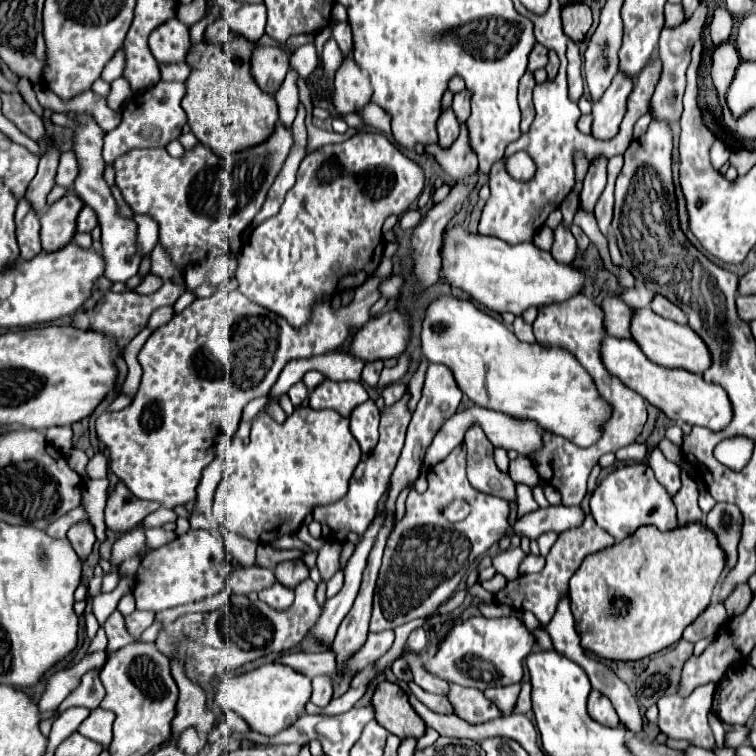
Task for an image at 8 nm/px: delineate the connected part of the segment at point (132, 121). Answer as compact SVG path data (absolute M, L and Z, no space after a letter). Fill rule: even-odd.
M159 82L143 94L131 96L121 108L121 124L103 136L103 160L111 164L123 152L133 148L165 148L171 140L177 140L187 124L181 100L185 96L183 82Z

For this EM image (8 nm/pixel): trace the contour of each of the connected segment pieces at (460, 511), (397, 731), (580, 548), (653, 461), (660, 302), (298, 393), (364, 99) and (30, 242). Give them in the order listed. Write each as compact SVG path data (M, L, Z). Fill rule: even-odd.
M455 500L455 502L451 502L451 504L447 506L445 516L447 516L447 520L451 520L451 522L459 522L459 520L465 520L465 518L469 516L469 512L471 512L471 506L469 506L465 500Z
M383 680L377 686L371 704L375 706L377 722L401 740L421 738L425 734L423 720L417 716L415 708L411 708L409 696L399 684Z
M589 514L581 528L573 528L569 532L559 534L555 546L551 548L551 552L545 558L547 562L545 562L545 568L541 572L537 572L537 574L523 574L517 580L507 582L507 586L495 594L495 600L501 602L501 604L511 606L513 610L529 610L529 612L533 612L537 616L537 620L545 626L553 618L557 602L567 592L569 578L581 566L583 558L593 554L593 552L599 552L599 550L603 550L607 546L613 546L613 538L603 528L599 528L595 524L593 516Z
M659 448L651 450L651 458L647 462L655 474L655 478L665 486L665 490L675 496L681 488L681 468L673 462L669 462Z
M659 294L653 298L651 308L653 308L655 314L659 314L659 316L663 316L663 318L669 318L669 320L679 322L679 324L687 324L687 316L681 312L681 308L673 306L669 300L665 300L665 298L659 296Z
M297 382L297 384L293 384L293 386L291 386L291 390L289 390L287 394L289 394L289 398L291 398L293 406L301 406L301 404L307 400L309 390L307 390L307 386L305 386L303 382Z
M347 56L335 74L335 92L331 98L335 112L359 112L371 102L371 94L373 88L369 76L355 64L351 56Z
M25 198L19 200L17 212L23 212L23 214L17 214L15 218L15 226L17 226L15 234L21 248L21 258L31 260L43 250L39 242L39 214L31 208L31 204Z

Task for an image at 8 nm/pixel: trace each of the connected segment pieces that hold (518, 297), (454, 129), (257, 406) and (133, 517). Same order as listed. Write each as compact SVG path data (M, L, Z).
M453 224L443 234L441 274L451 288L461 288L473 300L493 312L513 312L521 316L531 306L563 302L581 292L585 276L575 266L559 264L549 252L533 244L507 244L499 238L467 232L461 224Z
M447 108L439 116L439 120L437 120L437 134L439 134L439 142L437 144L441 148L449 148L457 140L457 136L459 136L459 122L457 122L457 118L455 118L451 108Z
M265 396L251 400L251 402L243 408L243 420L249 422L249 420L251 420L251 418L253 418L253 416L255 416L255 414L265 406L265 404L267 404L267 398L265 398Z
M119 482L107 498L107 506L105 506L105 524L109 530L117 530L117 532L127 532L133 530L137 524L141 524L141 520L155 512L159 508L157 502L147 502L147 500L139 500L137 496L131 496L131 492L127 492L127 488L123 488L123 482Z

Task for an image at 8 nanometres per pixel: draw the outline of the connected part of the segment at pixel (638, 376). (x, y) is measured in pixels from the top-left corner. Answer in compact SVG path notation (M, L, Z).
M607 336L601 348L601 360L611 376L619 378L627 388L641 394L649 404L657 406L671 420L705 426L711 430L723 430L731 422L731 402L725 390L717 384L709 384L701 374L693 374L681 368L663 368L645 358L641 348L633 340Z

